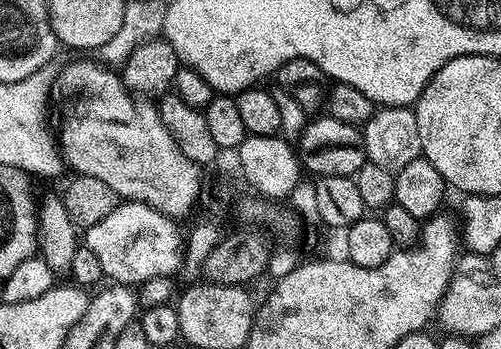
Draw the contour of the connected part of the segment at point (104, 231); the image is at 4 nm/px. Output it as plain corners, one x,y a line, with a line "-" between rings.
123,200
117,208
113,208
113,212
109,212
109,216
105,216
105,220
93,224
93,228
85,231
85,244
97,256
104,279
135,288
145,280
171,278
180,273
185,253
185,238
183,240
179,235
179,226
180,223
176,219
149,208
143,202

